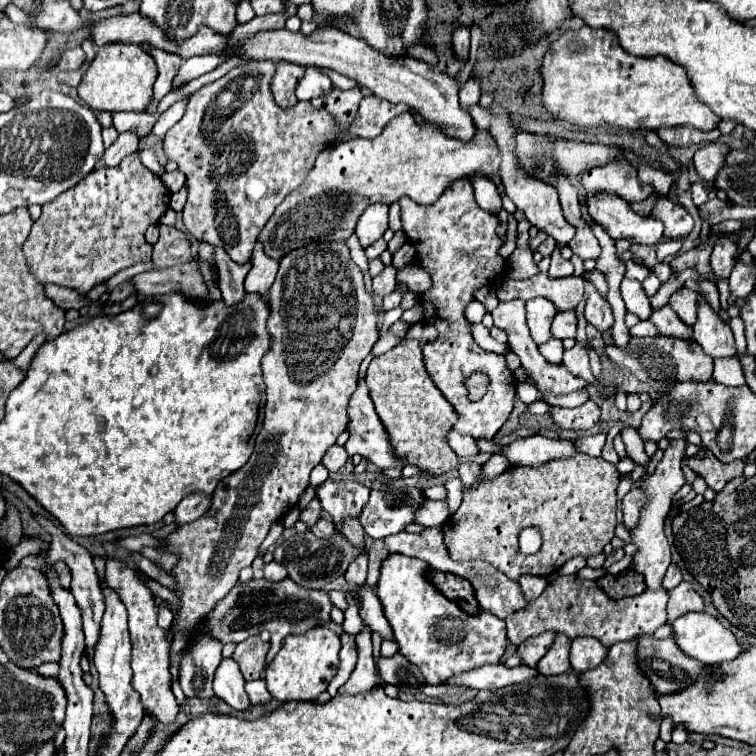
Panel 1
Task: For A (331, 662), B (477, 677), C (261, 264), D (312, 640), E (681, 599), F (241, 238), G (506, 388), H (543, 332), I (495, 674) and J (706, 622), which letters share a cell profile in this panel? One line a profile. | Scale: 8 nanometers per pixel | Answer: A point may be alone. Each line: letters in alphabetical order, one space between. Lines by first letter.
A D
B I
C
E
F
G
H
J

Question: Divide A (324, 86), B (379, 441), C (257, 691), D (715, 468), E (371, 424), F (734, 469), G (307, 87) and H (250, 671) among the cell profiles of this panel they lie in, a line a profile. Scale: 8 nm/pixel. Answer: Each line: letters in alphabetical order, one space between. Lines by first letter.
A G
B E
C
D F
H

